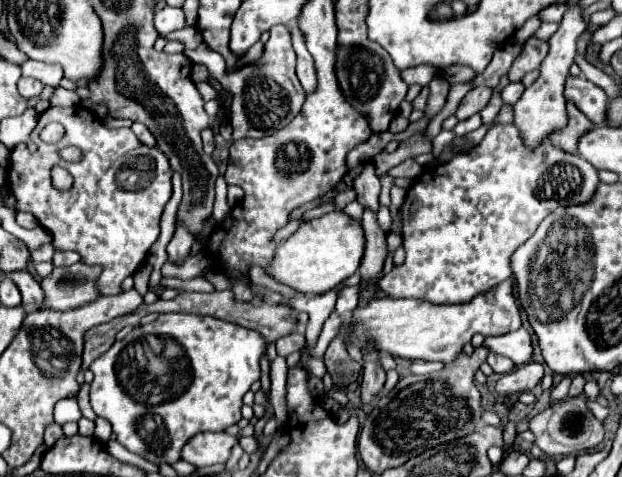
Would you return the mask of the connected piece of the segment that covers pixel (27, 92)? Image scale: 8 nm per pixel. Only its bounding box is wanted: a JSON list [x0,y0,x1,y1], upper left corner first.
[19,77,43,99]

